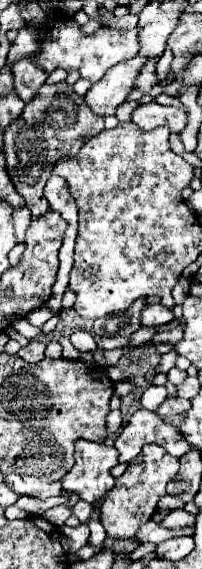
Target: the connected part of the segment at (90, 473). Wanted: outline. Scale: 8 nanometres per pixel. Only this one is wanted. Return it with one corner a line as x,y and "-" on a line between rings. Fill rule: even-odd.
80,440
74,458
74,466
62,478
62,490
96,506
114,486
110,468
118,464
118,452
106,444

